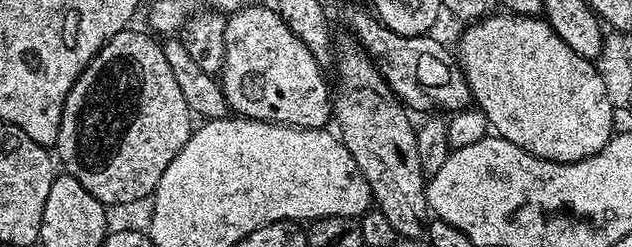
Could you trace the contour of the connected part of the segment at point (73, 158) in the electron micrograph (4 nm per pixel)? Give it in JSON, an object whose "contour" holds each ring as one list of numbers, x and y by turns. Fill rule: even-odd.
{"contour":[[135,27,122,29,117,35,113,35,113,39,109,39,109,43,105,43,105,47,101,47,99,54,88,63,85,71,73,83,73,87,65,99,63,114,61,115,61,131,54,144,54,148,59,149,59,157,57,153,58,164,62,166,66,173,73,175,73,179,77,179,81,183,81,187,85,187,85,191,89,191,89,195,96,197,105,207,131,205,134,201,141,200,142,197,150,198,154,194,161,175,165,175,165,167,169,167,169,163,173,163,173,159,177,159,181,147,185,147,185,143,193,132,193,124,191,125,193,114,190,107,185,103,185,95,181,95,181,87,177,87,177,79,173,76,173,71,169,68,169,63,165,59,162,44,150,32,142,32,138,33]]}

